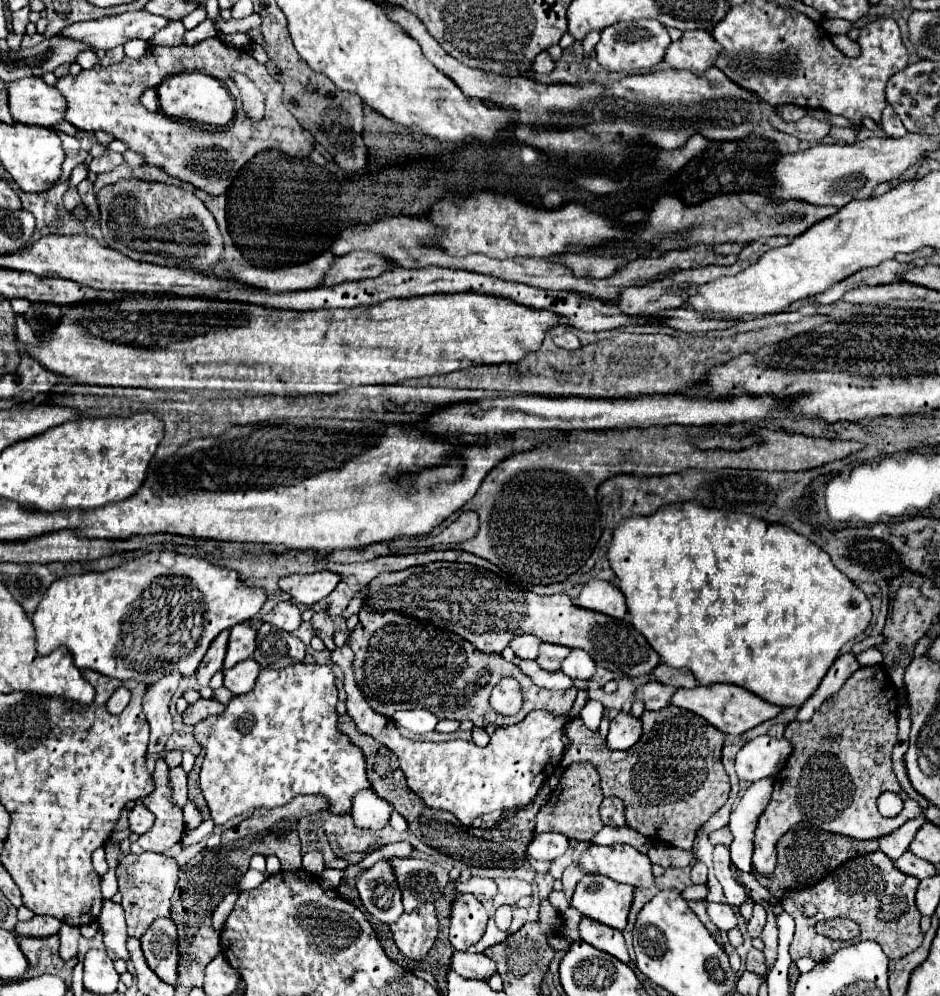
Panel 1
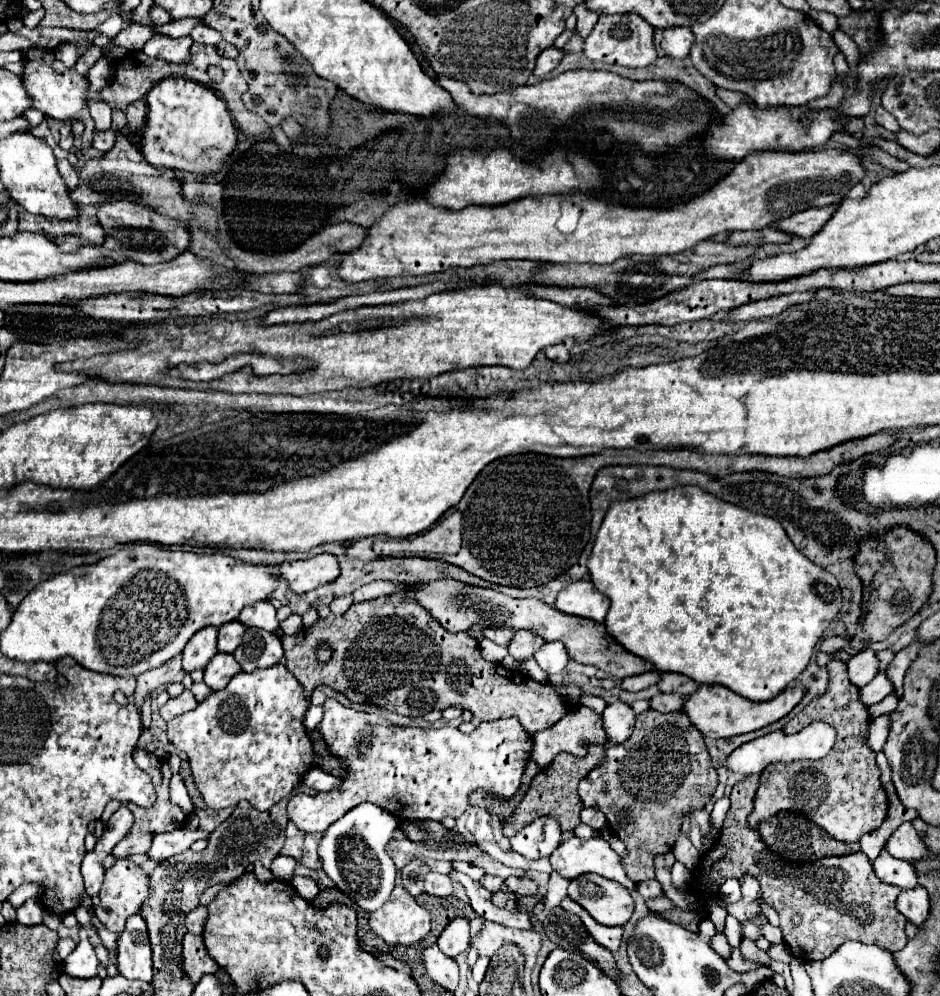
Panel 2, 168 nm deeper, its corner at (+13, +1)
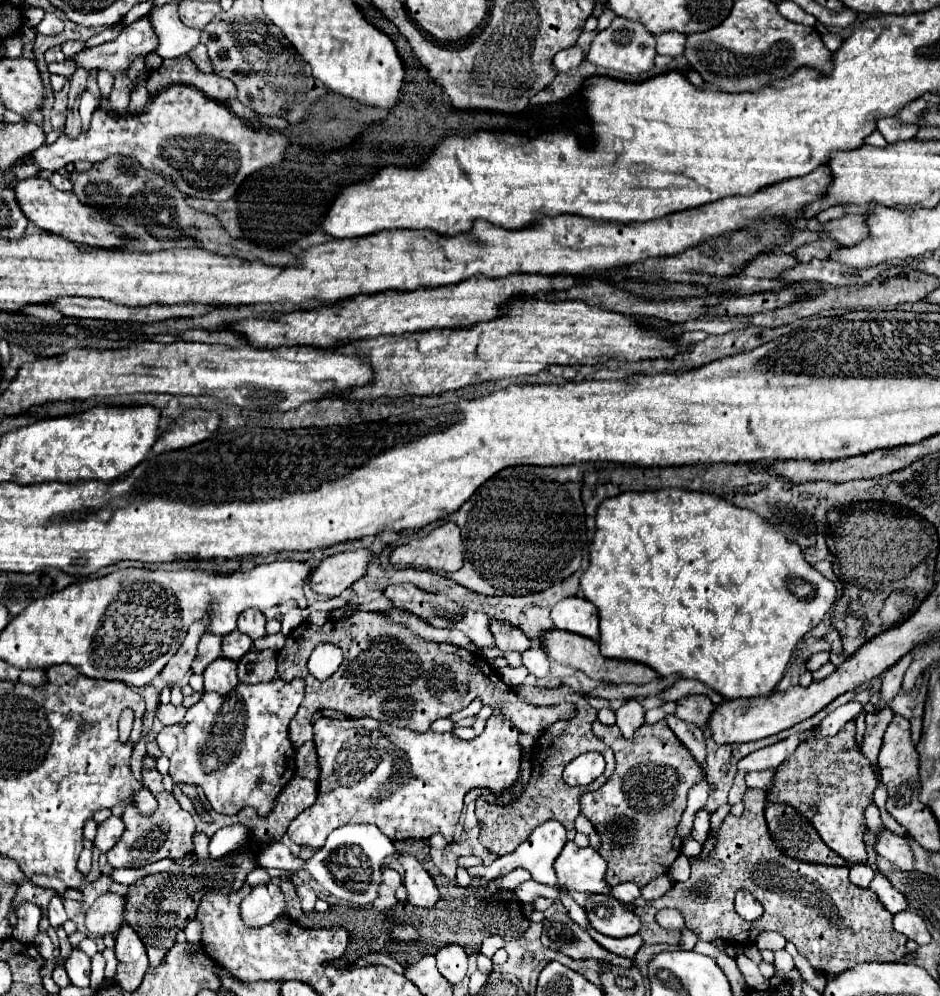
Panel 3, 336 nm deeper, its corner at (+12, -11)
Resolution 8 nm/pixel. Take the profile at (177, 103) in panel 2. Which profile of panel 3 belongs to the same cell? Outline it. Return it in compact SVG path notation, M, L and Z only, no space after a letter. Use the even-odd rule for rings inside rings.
M169 86L169 88L163 88L161 92L157 92L155 96L151 96L147 110L137 116L129 116L129 114L127 116L113 116L109 110L97 108L93 112L91 128L85 136L81 134L79 138L71 140L61 134L57 138L57 142L53 142L51 146L37 148L29 156L35 164L31 162L31 164L25 164L23 168L19 168L15 172L15 176L11 178L11 182L21 180L21 176L35 176L39 172L39 168L53 172L53 170L67 166L69 162L75 162L75 160L89 160L95 164L95 162L107 160L109 156L121 154L121 156L135 158L145 170L165 176L187 196L209 198L209 200L227 200L235 194L239 184L249 174L253 174L265 166L277 164L283 158L285 146L287 146L287 138L281 132L271 130L267 126L261 126L261 128L253 128L251 124L243 126L243 120L233 116L225 104L211 100L203 92L189 88L189 86Z

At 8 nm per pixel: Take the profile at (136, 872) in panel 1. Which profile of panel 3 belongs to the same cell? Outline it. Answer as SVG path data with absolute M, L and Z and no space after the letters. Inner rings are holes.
M101 894L87 910L87 930L95 936L117 934L119 928L125 924L125 902L127 898L123 894Z

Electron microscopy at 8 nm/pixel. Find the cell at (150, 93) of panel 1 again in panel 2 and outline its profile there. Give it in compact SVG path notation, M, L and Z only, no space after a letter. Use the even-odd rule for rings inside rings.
M144 99L136 100L136 102L128 104L128 108L126 108L126 118L128 118L128 134L134 134L134 132L140 132L140 130L142 130L147 110L147 102Z

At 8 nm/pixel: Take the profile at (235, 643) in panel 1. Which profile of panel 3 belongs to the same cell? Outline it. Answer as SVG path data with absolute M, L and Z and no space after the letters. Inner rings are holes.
M235 630L233 634L223 636L223 654L221 656L229 658L229 660L239 660L251 648L251 644L253 644L253 640L249 640L249 636Z

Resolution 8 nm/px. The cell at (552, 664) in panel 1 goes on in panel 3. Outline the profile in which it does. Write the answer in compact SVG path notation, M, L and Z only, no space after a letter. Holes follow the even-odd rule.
M491 622L491 632L501 652L527 652L533 646L531 640L509 622Z

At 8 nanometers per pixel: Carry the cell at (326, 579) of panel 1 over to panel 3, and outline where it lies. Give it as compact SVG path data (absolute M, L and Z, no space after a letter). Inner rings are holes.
M367 550L341 552L319 562L309 574L309 586L313 592L335 598L353 582L357 582L367 568L371 554Z

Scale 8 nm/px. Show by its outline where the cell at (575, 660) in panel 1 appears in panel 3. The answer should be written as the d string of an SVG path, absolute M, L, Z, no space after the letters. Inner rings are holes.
M533 646L529 652L523 652L523 664L525 668L537 676L537 678L547 678L549 676L549 670L551 670L551 664L549 664L549 658L547 654L539 648L539 646Z

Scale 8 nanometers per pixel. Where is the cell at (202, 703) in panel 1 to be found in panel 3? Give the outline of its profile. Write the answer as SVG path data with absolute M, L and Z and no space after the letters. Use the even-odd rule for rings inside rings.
M161 704L161 706L157 708L157 718L161 720L163 726L173 726L173 724L183 722L185 712L187 712L185 706L173 706L173 704L163 706L163 704Z

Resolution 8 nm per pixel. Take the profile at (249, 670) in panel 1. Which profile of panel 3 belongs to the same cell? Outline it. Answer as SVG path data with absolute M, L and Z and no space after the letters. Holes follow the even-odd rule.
M217 658L205 672L205 692L217 692L217 694L227 694L231 692L237 684L237 662Z

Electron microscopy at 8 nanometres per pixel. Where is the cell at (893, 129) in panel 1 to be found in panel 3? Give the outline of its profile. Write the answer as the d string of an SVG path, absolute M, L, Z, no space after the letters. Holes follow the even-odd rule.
M879 118L877 120L877 130L885 136L885 140L889 144L911 140L917 134L917 126L913 126L913 124L901 124L895 118Z

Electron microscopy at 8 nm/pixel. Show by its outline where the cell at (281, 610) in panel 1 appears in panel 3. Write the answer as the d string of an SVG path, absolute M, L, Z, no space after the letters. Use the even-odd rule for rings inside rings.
M245 610L237 620L239 632L247 634L251 640L259 640L259 638L267 636L265 624L267 624L267 620L265 620L263 612L259 612L259 610Z

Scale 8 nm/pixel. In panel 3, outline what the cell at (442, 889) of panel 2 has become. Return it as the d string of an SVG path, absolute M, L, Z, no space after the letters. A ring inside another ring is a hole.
M409 854L401 856L401 864L405 866L405 880L403 884L407 886L407 902L413 906L425 906L433 908L439 900L439 890L429 876L429 872Z

